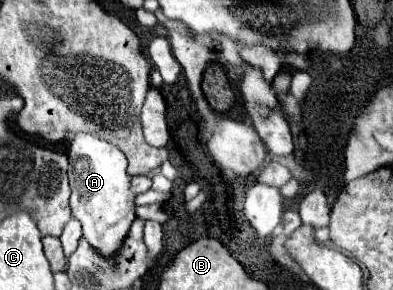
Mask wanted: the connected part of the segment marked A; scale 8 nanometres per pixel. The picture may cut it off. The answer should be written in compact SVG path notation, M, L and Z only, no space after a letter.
M77 133L69 141L69 185L71 185L71 211L83 225L83 237L105 257L111 257L125 239L133 219L135 219L135 193L131 187L131 177L127 175L127 159L119 147L111 145L89 133Z

